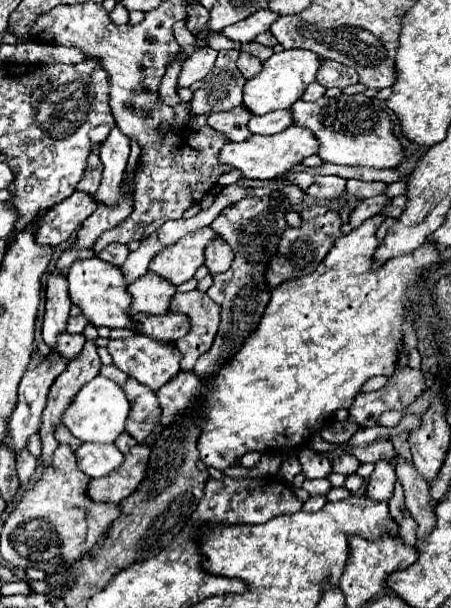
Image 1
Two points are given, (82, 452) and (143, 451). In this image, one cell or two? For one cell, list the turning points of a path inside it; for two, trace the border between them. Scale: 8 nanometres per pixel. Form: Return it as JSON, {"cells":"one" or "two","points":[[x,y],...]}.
{"cells":"two","points":[[92,478],[106,477],[111,473],[118,472],[118,470],[122,468],[123,463],[125,462],[125,454]]}

